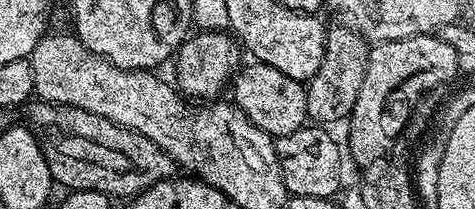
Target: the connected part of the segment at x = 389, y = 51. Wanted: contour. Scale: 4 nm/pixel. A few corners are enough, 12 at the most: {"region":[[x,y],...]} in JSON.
{"region":[[437,33],[369,47],[348,117],[354,162],[399,141],[426,86],[454,71]]}

